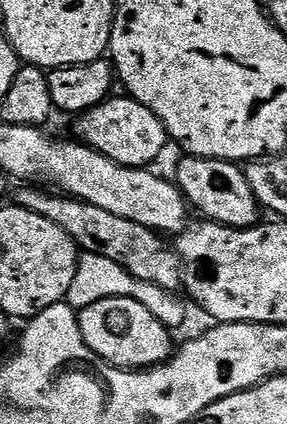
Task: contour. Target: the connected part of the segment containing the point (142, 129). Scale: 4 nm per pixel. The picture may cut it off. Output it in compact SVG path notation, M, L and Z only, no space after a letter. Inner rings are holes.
M116 95L108 98L95 108L82 113L75 124L74 135L88 148L97 150L105 158L117 162L121 166L130 168L147 168L163 152L163 147L169 144L169 137L165 126L141 102L132 100L130 95ZM116 99L116 100L115 100ZM79 135L79 136L78 136Z

